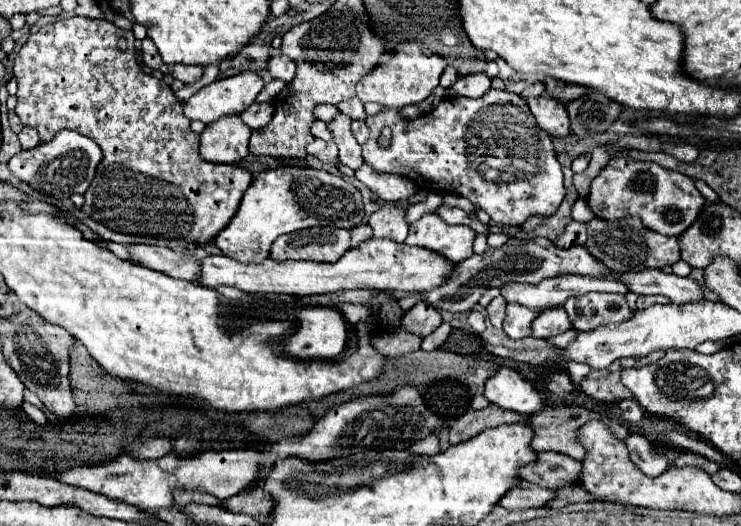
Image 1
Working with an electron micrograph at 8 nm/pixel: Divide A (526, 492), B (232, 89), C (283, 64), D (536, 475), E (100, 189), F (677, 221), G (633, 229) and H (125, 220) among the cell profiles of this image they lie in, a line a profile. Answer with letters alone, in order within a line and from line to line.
A
B
C
D
E H
F
G

